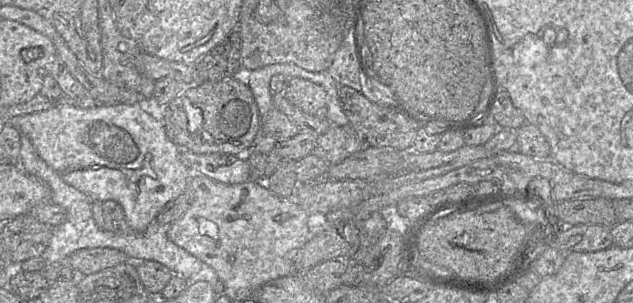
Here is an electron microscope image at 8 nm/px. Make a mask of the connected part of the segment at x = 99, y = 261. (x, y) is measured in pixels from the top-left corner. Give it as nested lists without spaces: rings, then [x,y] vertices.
[[[112,248],[81,249],[69,258],[69,263],[78,276],[97,273],[127,261],[128,257],[125,253]]]

